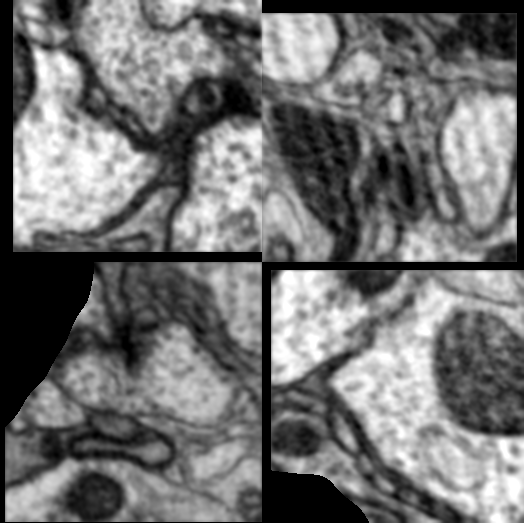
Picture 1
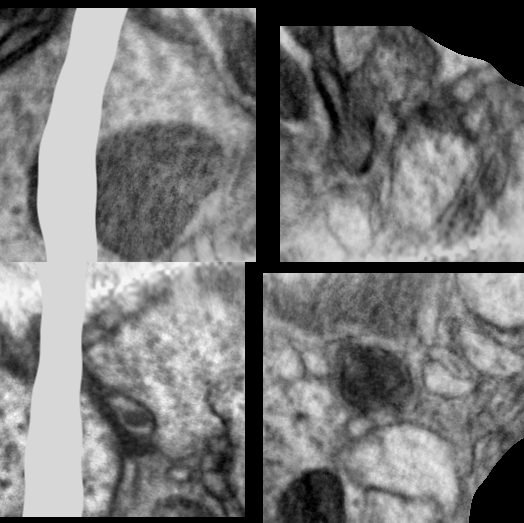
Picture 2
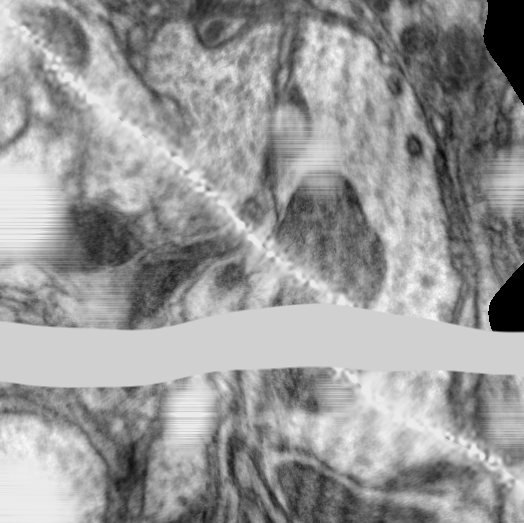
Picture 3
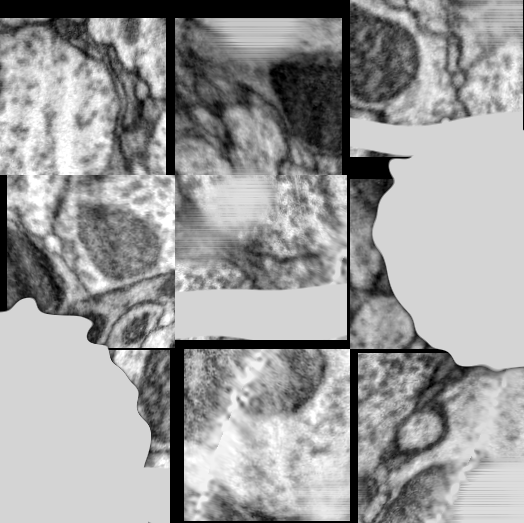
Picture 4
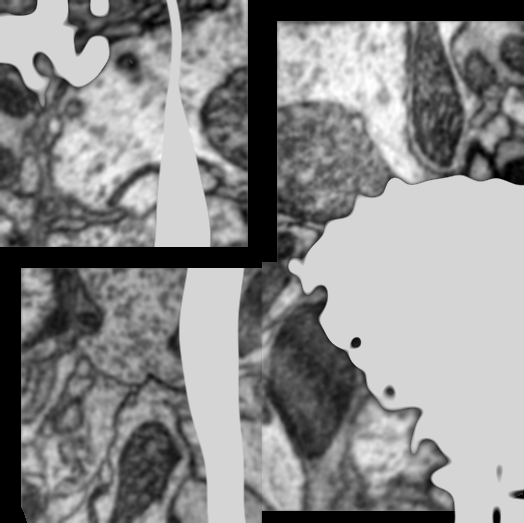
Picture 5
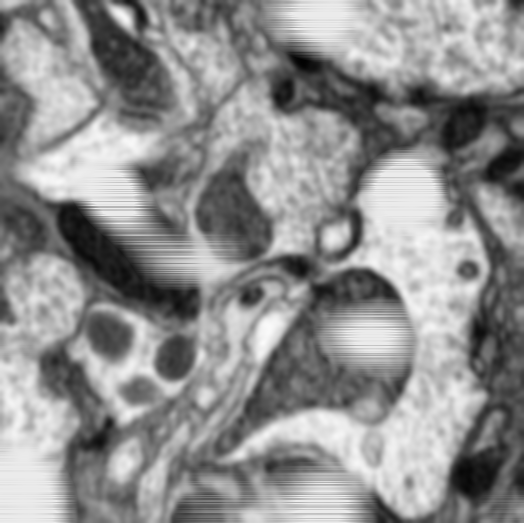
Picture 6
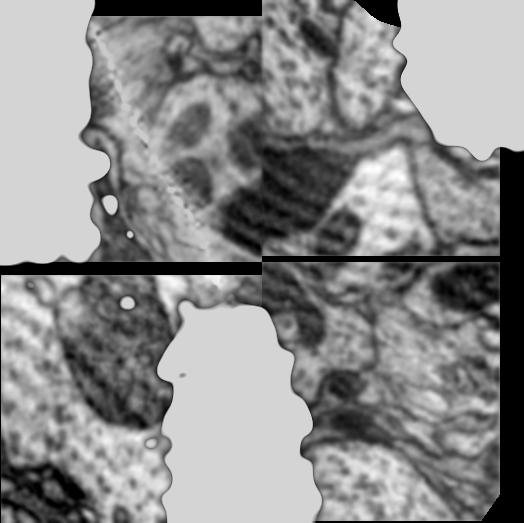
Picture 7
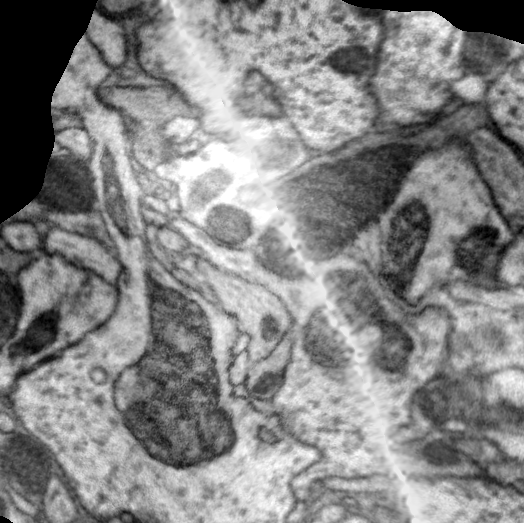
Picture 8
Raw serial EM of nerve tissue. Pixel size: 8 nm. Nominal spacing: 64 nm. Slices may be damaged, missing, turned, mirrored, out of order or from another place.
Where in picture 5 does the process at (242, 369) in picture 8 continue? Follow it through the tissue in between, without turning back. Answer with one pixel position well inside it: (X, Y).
(304, 232)

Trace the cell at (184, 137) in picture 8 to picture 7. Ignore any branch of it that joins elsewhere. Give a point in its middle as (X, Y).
(179, 45)

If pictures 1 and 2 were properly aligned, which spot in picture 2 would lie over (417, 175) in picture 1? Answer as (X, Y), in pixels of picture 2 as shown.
(379, 399)

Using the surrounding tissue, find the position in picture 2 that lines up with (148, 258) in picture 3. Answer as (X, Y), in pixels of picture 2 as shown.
(327, 327)

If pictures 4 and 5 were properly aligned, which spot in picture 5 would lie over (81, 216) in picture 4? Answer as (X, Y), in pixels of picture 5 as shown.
(254, 343)

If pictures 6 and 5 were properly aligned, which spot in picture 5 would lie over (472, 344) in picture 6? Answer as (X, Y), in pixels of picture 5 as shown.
(204, 16)

